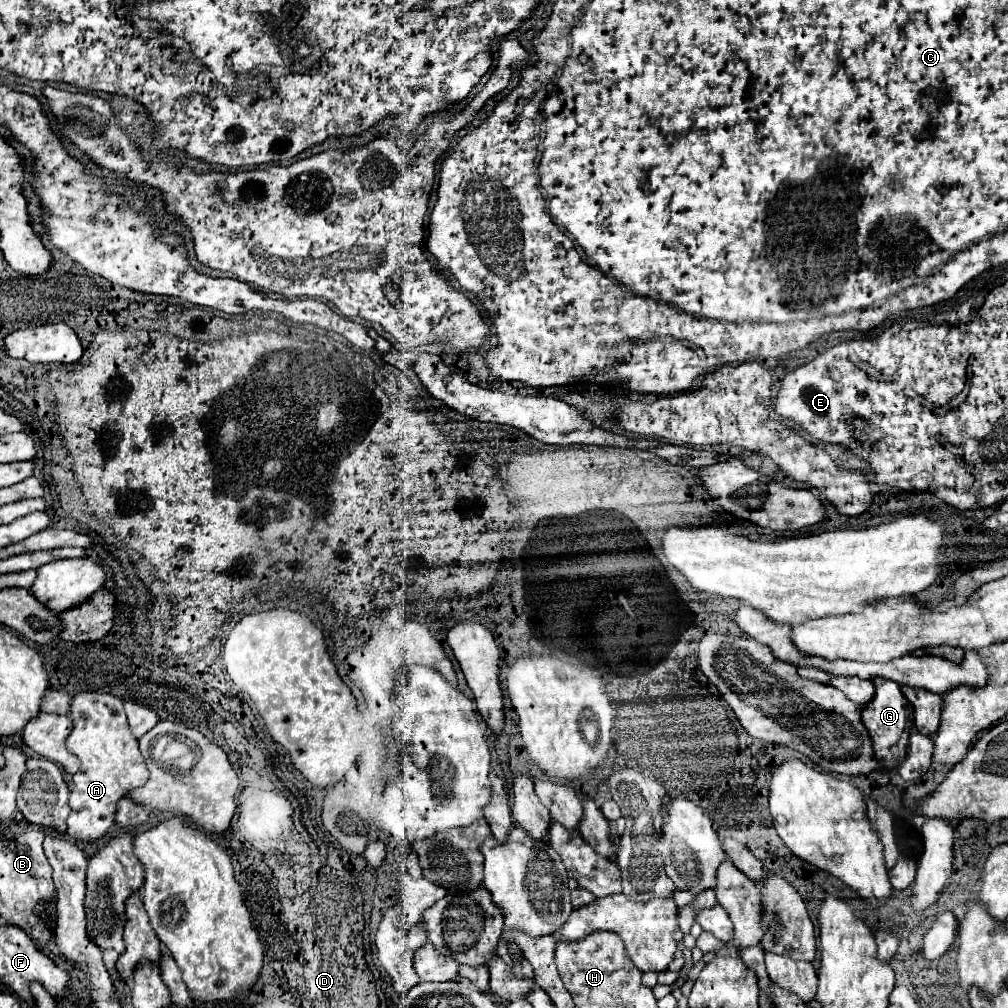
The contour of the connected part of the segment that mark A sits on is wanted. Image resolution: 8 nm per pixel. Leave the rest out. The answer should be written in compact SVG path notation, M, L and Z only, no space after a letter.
M80 692L74 696L70 718L74 720L74 730L66 746L80 758L82 766L72 778L68 836L78 842L96 842L104 838L114 824L118 800L128 796L130 790L146 784L148 770L138 750L138 740L128 728L120 698L100 692Z

